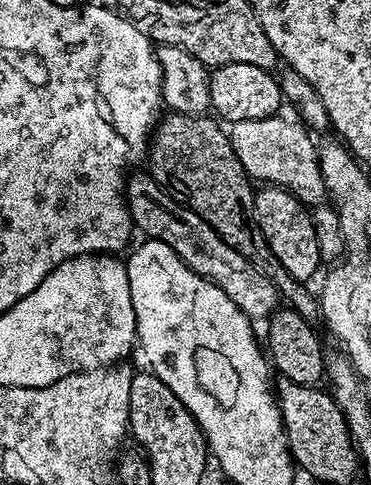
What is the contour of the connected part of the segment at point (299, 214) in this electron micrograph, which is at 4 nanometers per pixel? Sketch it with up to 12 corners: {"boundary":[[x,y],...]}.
{"boundary":[[263,185],[255,213],[274,256],[295,279],[321,267],[311,211]]}

